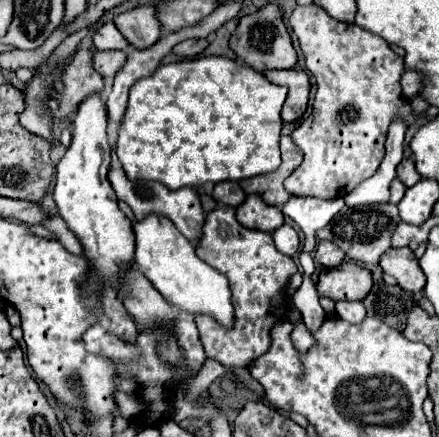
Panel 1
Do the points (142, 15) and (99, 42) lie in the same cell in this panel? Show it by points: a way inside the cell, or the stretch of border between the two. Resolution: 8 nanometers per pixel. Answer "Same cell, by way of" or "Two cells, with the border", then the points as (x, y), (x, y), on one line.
Two cells, with the border (112, 21), (118, 28), (118, 31), (122, 33), (126, 41), (131, 45), (131, 48)

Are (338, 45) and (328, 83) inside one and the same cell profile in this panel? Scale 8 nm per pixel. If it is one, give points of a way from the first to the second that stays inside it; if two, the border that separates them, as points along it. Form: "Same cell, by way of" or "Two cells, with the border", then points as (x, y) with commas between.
Same cell, by way of (323, 69)

